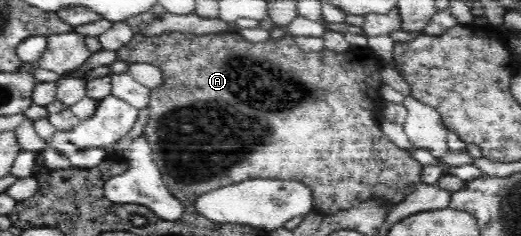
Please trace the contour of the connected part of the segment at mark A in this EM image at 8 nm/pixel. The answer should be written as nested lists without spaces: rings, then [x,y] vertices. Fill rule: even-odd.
[[[237,32],[218,33],[209,35],[197,35],[190,33],[163,33],[155,37],[147,37],[135,34],[134,38],[126,46],[118,48],[118,60],[126,62],[128,65],[143,62],[151,64],[162,71],[163,79],[159,88],[152,90],[149,102],[149,119],[144,128],[144,135],[152,148],[154,164],[161,170],[161,178],[169,192],[177,200],[197,200],[197,196],[211,192],[221,186],[237,184],[243,180],[253,178],[279,178],[283,180],[299,180],[308,187],[312,187],[313,204],[316,212],[324,215],[332,215],[339,211],[348,211],[349,208],[357,207],[365,202],[377,202],[379,206],[388,204],[399,204],[412,188],[421,182],[424,166],[413,159],[409,152],[399,148],[397,144],[391,143],[389,136],[385,136],[381,130],[380,119],[381,107],[384,103],[382,89],[385,83],[379,76],[379,70],[375,70],[375,64],[380,64],[380,60],[375,53],[365,47],[365,60],[357,60],[355,56],[349,58],[347,53],[333,53],[331,50],[321,48],[316,51],[303,51],[295,41],[295,38],[287,34],[279,40],[268,39],[261,43],[251,43]],[[365,62],[365,86],[363,86],[363,72],[359,76],[359,68]]]

